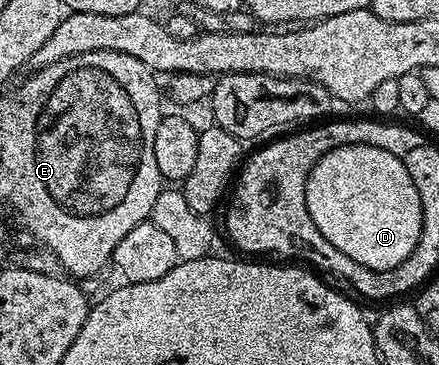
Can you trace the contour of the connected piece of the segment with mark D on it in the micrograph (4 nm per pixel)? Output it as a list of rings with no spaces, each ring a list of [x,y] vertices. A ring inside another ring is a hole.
[[[337,144],[332,150],[325,151],[316,160],[315,167],[312,168],[307,177],[305,204],[309,208],[311,224],[317,228],[317,232],[321,232],[321,236],[325,236],[325,240],[329,240],[329,244],[333,244],[333,248],[337,248],[337,252],[345,252],[345,256],[349,256],[349,260],[353,260],[370,270],[397,268],[411,255],[413,248],[419,246],[419,237],[423,231],[423,209],[421,208],[421,196],[417,192],[417,184],[413,184],[413,176],[409,176],[402,158],[398,158],[393,152],[385,152],[383,148],[373,148],[370,144],[363,144],[363,146]]]

